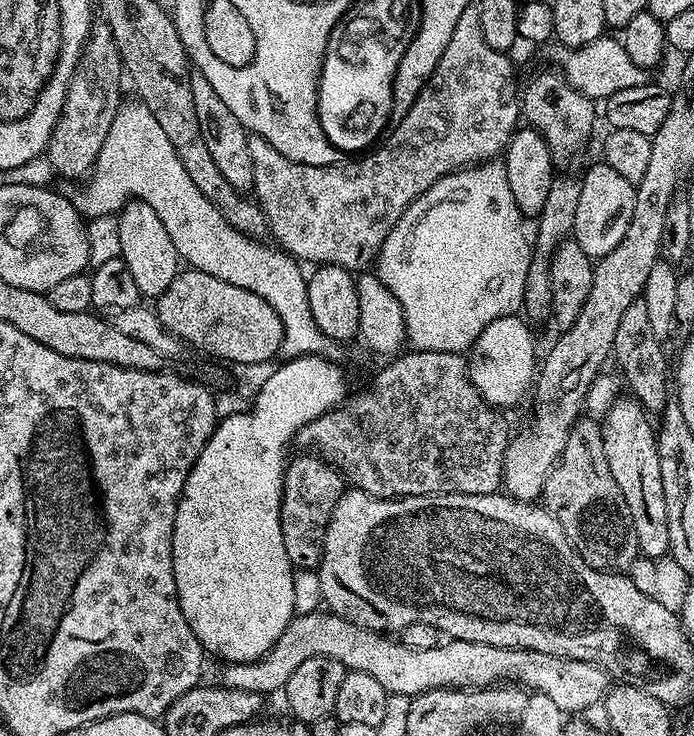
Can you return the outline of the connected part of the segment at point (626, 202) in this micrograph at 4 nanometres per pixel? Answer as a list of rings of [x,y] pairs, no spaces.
[[[603,162],[592,164],[588,173],[583,173],[580,181],[582,195],[578,198],[578,210],[574,214],[574,226],[571,239],[586,250],[586,254],[599,258],[610,254],[630,227],[630,218],[634,218],[634,202],[636,201],[636,184],[631,180],[622,178],[618,170]]]

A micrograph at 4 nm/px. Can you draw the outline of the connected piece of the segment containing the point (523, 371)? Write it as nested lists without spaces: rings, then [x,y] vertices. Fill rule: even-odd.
[[[517,314],[515,316],[503,316],[495,319],[494,322],[490,322],[489,326],[486,326],[472,345],[468,356],[468,375],[474,382],[475,388],[483,394],[483,398],[488,404],[500,410],[504,410],[506,406],[514,406],[523,397],[524,399],[527,397],[538,370],[538,352],[536,356],[534,336],[529,326],[521,318],[523,317]]]

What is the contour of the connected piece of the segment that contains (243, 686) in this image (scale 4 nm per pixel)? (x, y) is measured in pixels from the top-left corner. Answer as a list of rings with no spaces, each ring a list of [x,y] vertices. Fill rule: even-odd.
[[[331,610],[301,612],[282,630],[278,642],[264,655],[241,664],[225,667],[223,687],[247,692],[279,693],[290,674],[310,658],[325,656],[341,664],[349,672],[371,674],[389,694],[396,692],[413,698],[436,688],[489,688],[497,679],[508,679],[532,692],[546,694],[565,714],[584,714],[587,708],[601,703],[608,695],[610,677],[605,668],[590,662],[578,662],[554,654],[542,654],[525,648],[486,646],[482,642],[449,639],[430,650],[410,650],[399,639],[358,626]],[[448,643],[448,644],[447,644]]]

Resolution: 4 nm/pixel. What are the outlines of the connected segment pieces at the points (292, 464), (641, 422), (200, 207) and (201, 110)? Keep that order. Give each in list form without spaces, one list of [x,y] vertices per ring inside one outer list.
[[[315,454],[293,455],[284,469],[284,489],[280,503],[280,521],[282,522],[282,546],[286,546],[286,558],[290,558],[293,569],[312,570],[319,565],[324,549],[324,531],[330,522],[334,506],[346,490],[346,481],[333,464]]]
[[[617,398],[610,410],[602,417],[604,449],[606,462],[610,462],[610,474],[614,474],[614,482],[618,482],[618,490],[622,490],[622,498],[626,498],[626,506],[630,506],[630,518],[634,518],[634,530],[638,534],[638,546],[641,553],[648,558],[668,556],[670,534],[666,531],[666,494],[662,494],[662,466],[658,466],[658,450],[656,449],[656,428],[650,421],[649,413],[637,400]]]
[[[125,99],[118,114],[114,114],[110,134],[106,134],[106,142],[102,142],[102,150],[98,150],[90,184],[76,192],[75,183],[65,183],[62,195],[72,201],[85,218],[116,216],[131,200],[148,204],[150,210],[158,214],[162,226],[166,226],[166,234],[170,234],[174,250],[178,250],[185,265],[214,274],[214,278],[222,278],[222,282],[230,282],[230,286],[242,286],[242,290],[250,290],[250,294],[258,294],[270,302],[278,318],[282,318],[285,357],[327,353],[330,341],[318,330],[310,314],[306,276],[300,273],[301,265],[296,257],[235,229],[210,198],[194,186],[174,146],[143,101],[131,99]]]
[[[192,70],[189,74],[190,91],[193,94],[194,111],[198,116],[198,126],[201,127],[203,142],[210,150],[219,173],[229,182],[238,193],[248,194],[254,189],[254,161],[250,159],[250,146],[248,145],[249,131],[234,118],[234,113],[226,107],[226,102],[218,98],[214,86],[206,82],[206,74]]]

